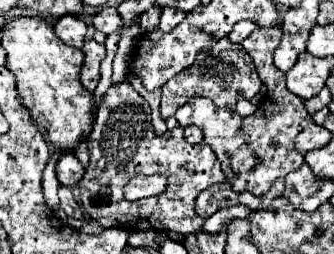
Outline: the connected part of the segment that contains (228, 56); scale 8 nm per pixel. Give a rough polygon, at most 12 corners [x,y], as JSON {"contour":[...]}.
{"contour":[[213,40],[161,90],[169,118],[191,96],[233,110],[261,90],[241,44]]}

